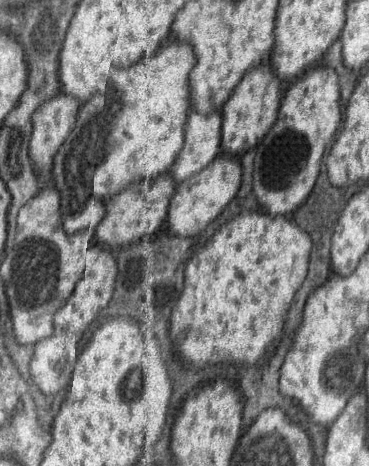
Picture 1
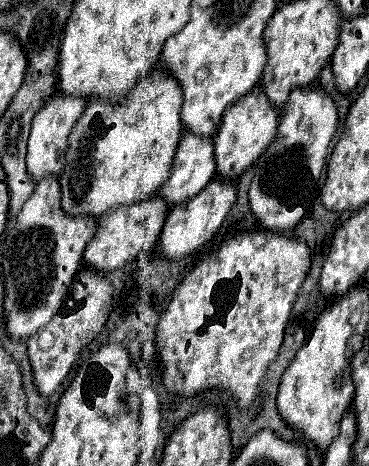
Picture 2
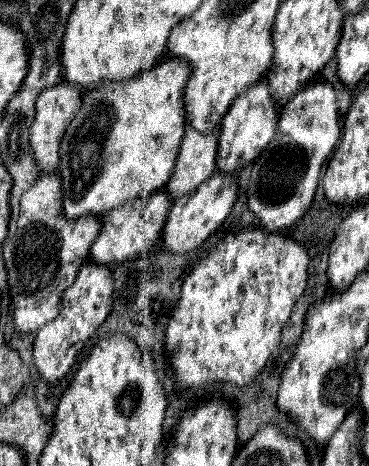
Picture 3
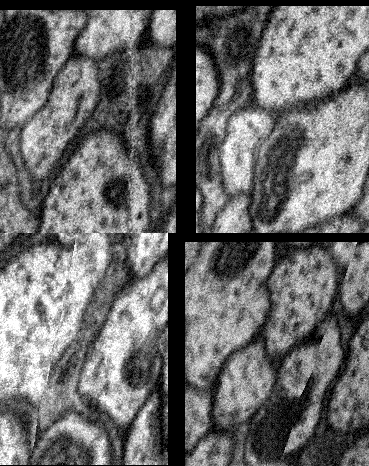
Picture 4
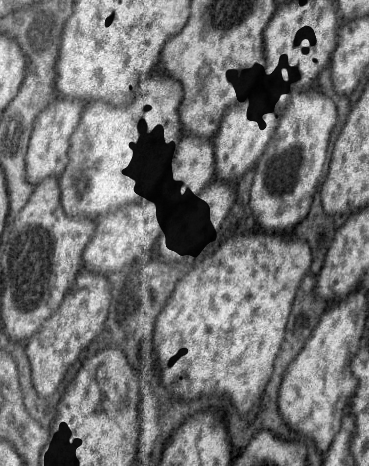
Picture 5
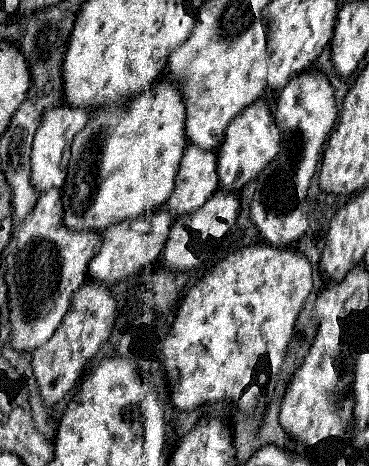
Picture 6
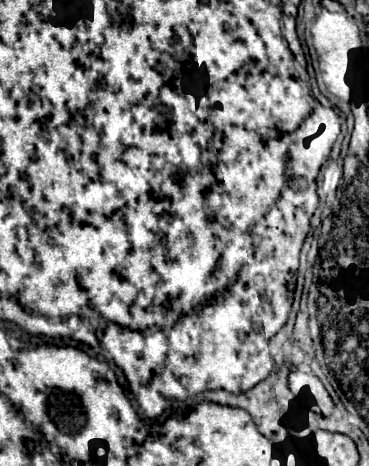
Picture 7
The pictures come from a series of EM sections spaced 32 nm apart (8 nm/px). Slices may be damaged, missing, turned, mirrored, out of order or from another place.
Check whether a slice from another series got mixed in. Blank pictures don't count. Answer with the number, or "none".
7

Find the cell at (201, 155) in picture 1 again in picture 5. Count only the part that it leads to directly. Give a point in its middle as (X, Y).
(192, 170)

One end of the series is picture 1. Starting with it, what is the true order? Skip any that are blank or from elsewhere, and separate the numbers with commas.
1, 3, 4, 6, 2, 5

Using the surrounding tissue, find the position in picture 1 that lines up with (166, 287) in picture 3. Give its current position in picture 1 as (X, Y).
(169, 272)

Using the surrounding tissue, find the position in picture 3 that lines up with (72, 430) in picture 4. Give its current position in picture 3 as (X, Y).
(270, 447)

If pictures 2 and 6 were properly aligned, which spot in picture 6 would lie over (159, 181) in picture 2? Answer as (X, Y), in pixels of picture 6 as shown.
(162, 195)

